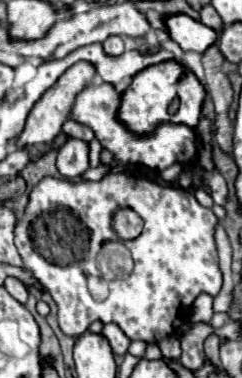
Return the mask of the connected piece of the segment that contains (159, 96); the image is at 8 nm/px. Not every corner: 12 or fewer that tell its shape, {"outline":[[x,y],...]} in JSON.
{"outline":[[175,61],[145,67],[119,119],[137,135],[195,127],[207,91]]}

